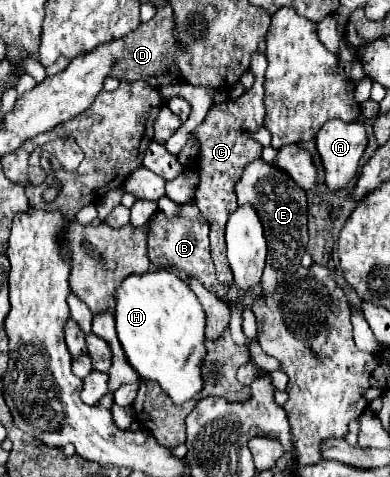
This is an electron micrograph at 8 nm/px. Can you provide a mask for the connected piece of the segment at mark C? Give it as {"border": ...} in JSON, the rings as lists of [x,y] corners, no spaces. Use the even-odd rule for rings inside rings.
{"border":[[[254,52],[254,58],[250,60],[250,70],[254,72],[256,80],[254,86],[246,92],[246,96],[240,96],[238,100],[226,100],[222,104],[216,104],[210,108],[206,120],[198,126],[198,144],[200,144],[200,158],[194,162],[196,170],[200,174],[200,184],[196,188],[194,202],[200,208],[202,216],[210,222],[210,248],[212,248],[212,260],[216,268],[216,276],[222,284],[232,282],[232,272],[226,260],[226,242],[224,242],[224,226],[228,216],[236,210],[236,194],[234,184],[240,178],[246,164],[256,160],[260,156],[262,146],[244,134],[242,130],[258,130],[264,124],[264,70],[266,70],[266,56],[260,52]]]}

